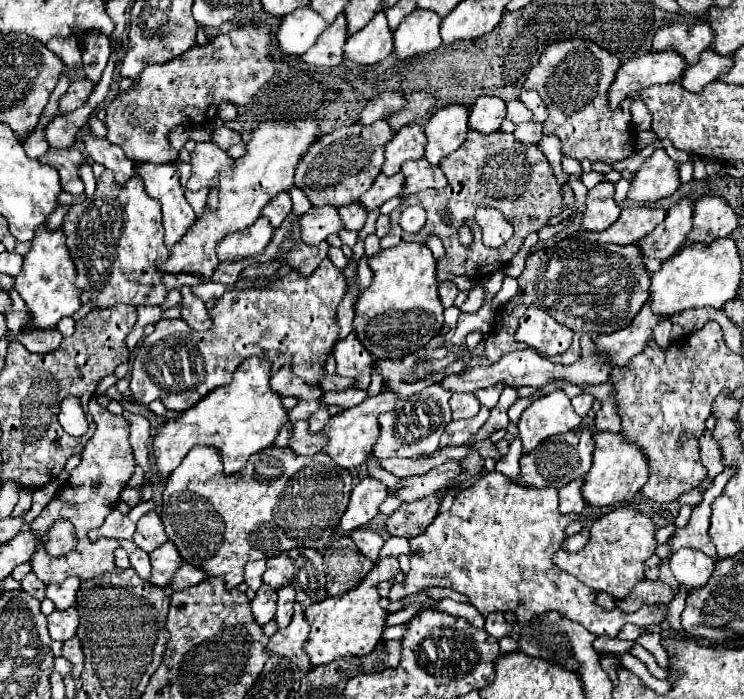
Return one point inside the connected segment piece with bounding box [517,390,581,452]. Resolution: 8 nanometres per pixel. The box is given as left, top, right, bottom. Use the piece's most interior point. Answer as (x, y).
(552, 414)

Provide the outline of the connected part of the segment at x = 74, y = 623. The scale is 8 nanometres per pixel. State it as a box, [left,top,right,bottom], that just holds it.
[49,608,79,640]

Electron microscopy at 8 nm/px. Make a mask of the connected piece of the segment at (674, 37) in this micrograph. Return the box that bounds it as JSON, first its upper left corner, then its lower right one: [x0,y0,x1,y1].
[653,22,713,64]

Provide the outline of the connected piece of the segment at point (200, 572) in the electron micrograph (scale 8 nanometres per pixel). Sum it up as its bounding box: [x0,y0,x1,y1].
[173,562,209,590]

